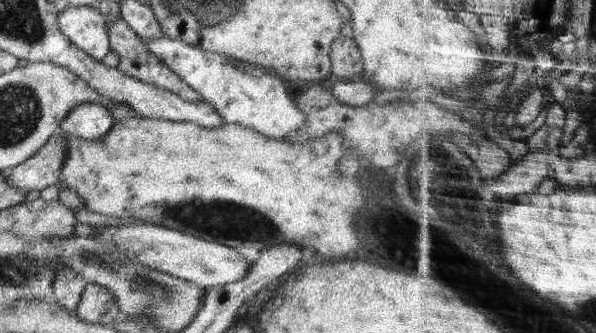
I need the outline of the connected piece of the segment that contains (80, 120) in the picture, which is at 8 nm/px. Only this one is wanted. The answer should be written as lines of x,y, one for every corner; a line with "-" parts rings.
83,102
68,111
68,116
60,123
59,131
79,136
85,141
101,141
114,120
115,117
105,106

